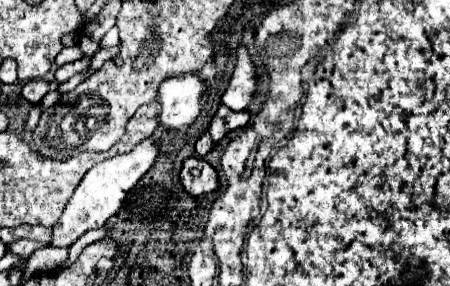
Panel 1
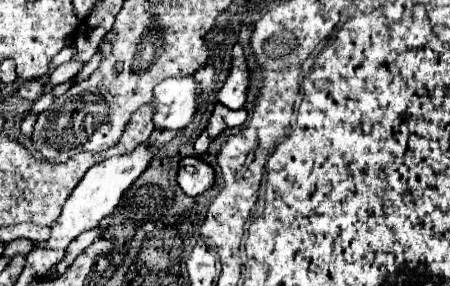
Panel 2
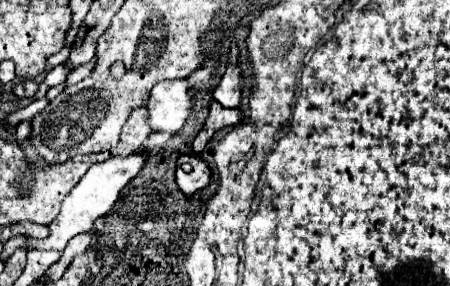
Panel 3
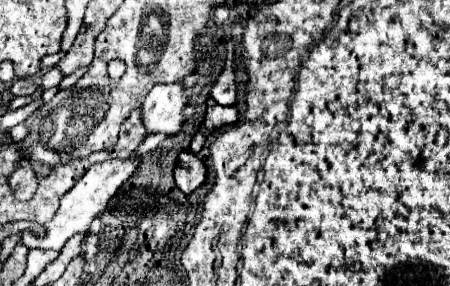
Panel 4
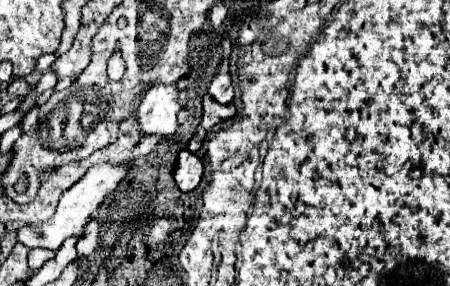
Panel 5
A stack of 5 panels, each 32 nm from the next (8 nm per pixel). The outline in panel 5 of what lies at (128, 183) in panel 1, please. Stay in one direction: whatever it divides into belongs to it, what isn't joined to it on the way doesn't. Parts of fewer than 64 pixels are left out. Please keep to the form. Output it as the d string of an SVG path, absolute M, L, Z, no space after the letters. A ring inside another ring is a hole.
M96 164L92 166L82 180L78 180L72 188L68 188L62 196L60 196L60 204L54 212L54 216L50 220L46 220L44 224L30 224L30 226L22 226L18 230L18 242L26 244L28 248L50 248L50 250L58 250L60 244L70 238L70 236L80 236L84 232L84 226L90 222L92 214L96 212L96 208L100 206L100 202L106 198L106 194L110 194L118 182L126 176L128 166L112 166L112 164Z

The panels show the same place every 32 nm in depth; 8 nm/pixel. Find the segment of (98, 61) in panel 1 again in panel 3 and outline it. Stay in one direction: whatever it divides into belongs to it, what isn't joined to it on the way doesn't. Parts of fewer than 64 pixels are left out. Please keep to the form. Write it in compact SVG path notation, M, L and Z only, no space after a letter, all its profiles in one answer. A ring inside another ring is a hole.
M94 57L88 64L76 68L66 78L66 86L72 86L86 78L96 65L96 57Z

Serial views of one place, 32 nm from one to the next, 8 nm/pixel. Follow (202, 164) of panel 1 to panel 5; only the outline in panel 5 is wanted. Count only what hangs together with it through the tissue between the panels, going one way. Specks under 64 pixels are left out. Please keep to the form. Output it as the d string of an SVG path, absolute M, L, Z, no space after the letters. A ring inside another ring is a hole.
M180 150L174 166L174 180L182 192L192 192L202 180L200 158L188 150Z

